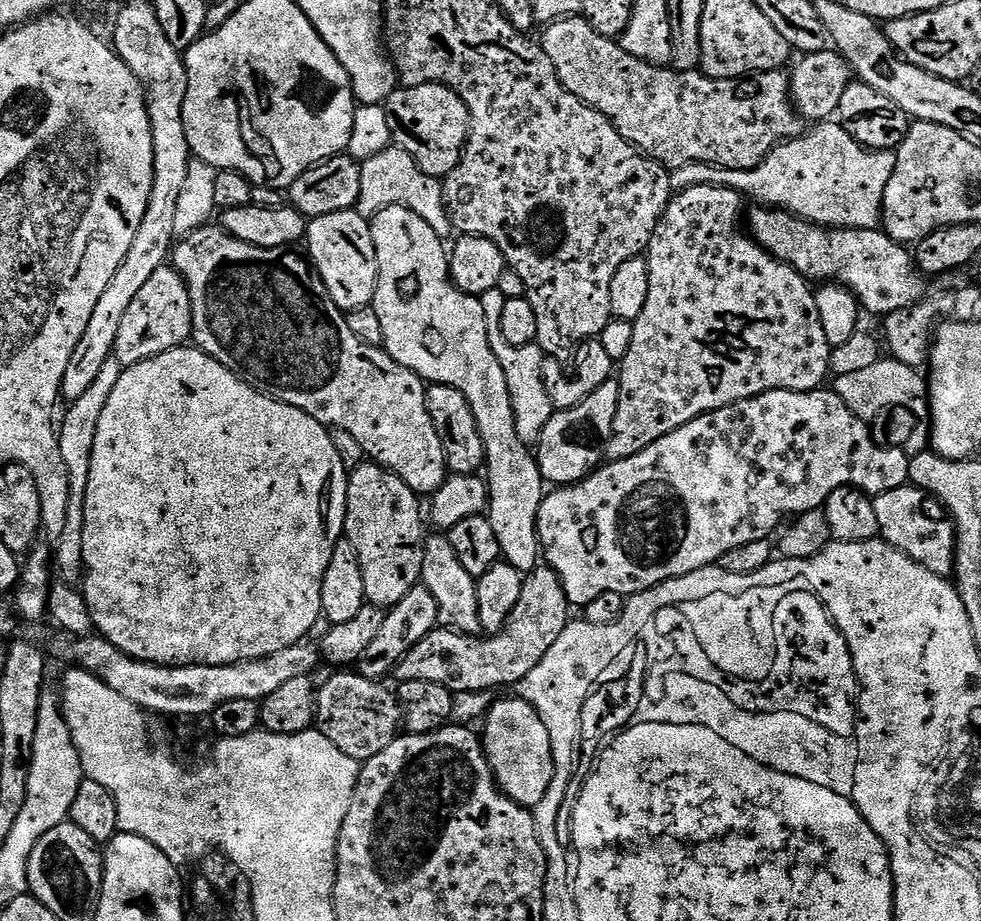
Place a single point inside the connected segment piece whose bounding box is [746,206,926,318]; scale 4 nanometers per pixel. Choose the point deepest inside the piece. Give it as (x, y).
(882, 274)

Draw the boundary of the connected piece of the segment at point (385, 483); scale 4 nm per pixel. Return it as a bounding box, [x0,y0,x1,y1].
[344,462,426,608]

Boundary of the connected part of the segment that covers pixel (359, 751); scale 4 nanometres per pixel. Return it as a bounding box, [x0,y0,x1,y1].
[315,670,402,762]

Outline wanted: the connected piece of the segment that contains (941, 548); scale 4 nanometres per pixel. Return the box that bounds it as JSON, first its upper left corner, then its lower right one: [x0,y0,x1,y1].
[874,486,956,578]

